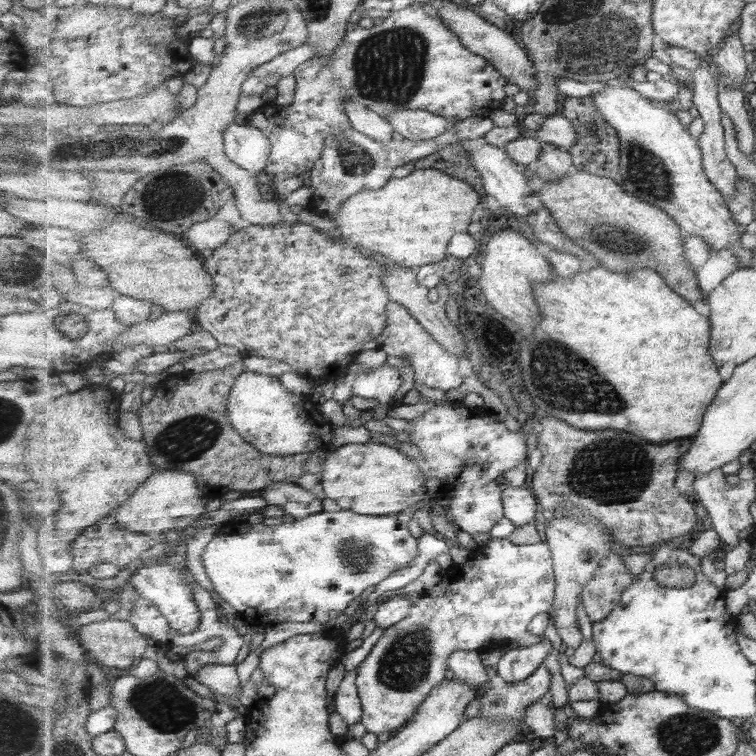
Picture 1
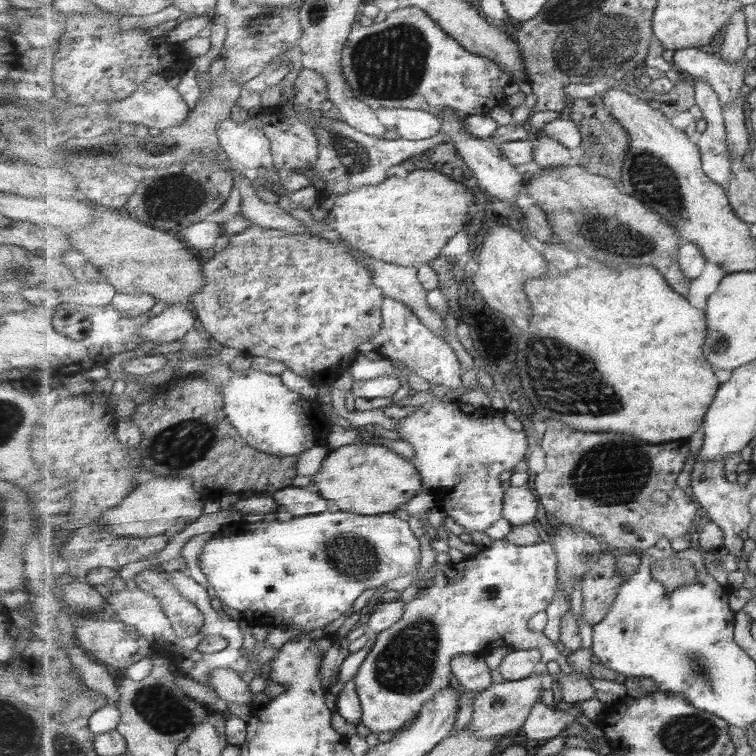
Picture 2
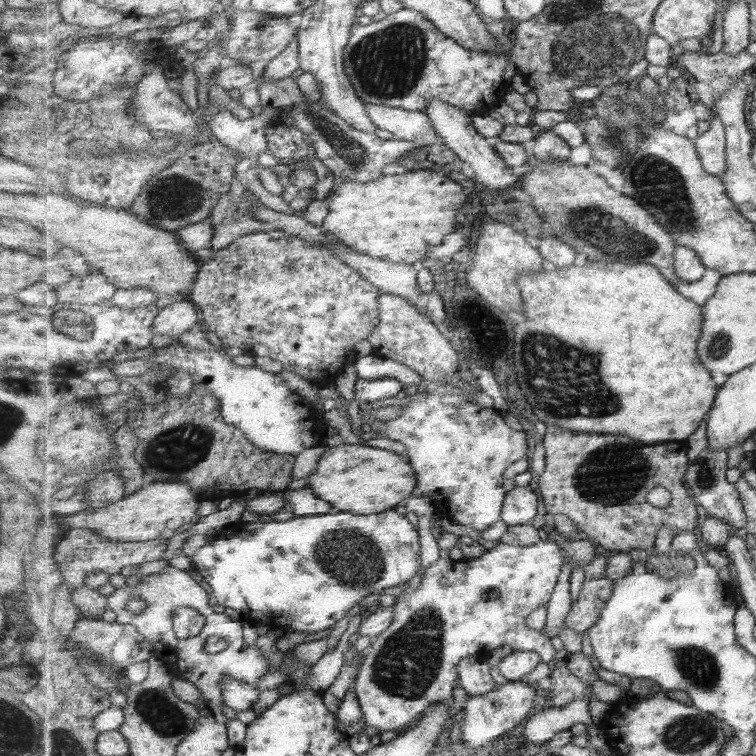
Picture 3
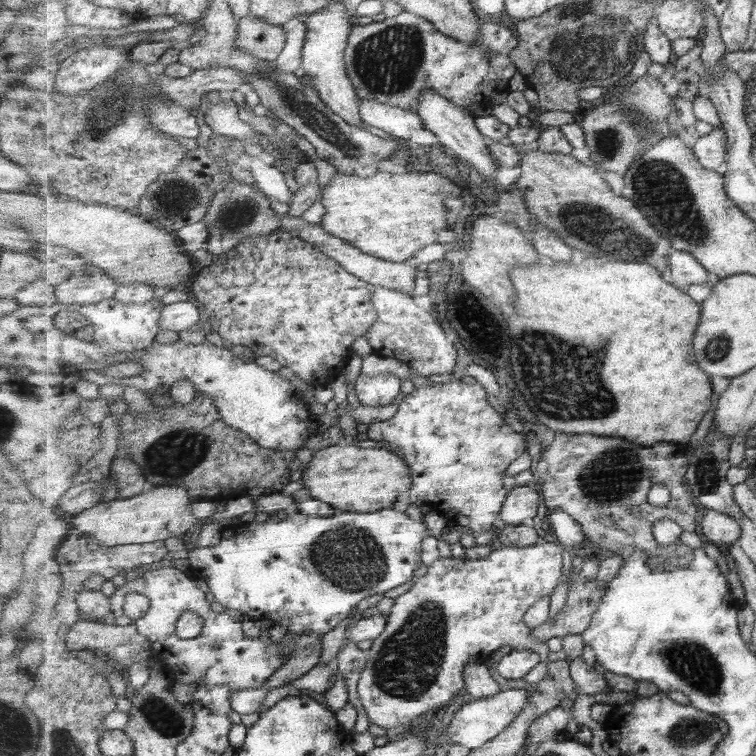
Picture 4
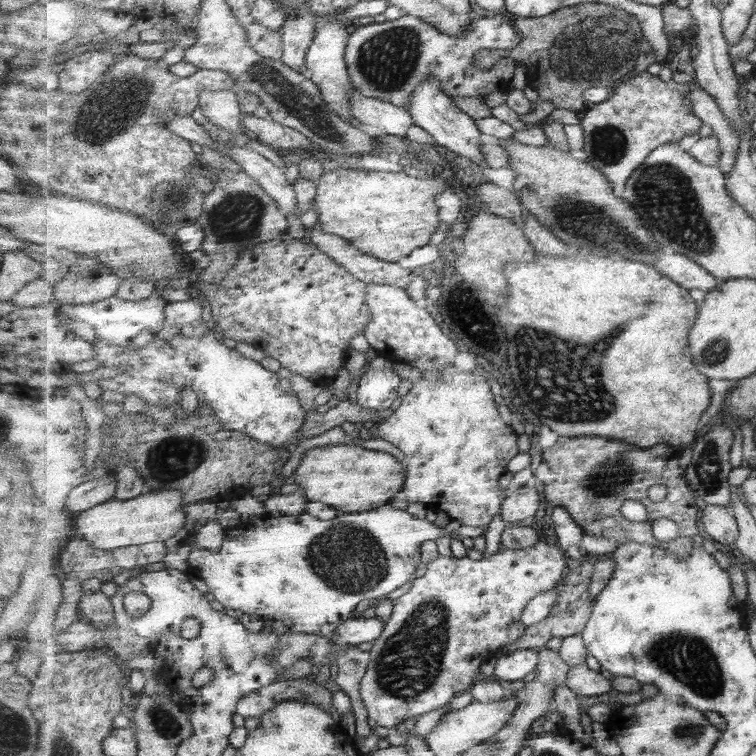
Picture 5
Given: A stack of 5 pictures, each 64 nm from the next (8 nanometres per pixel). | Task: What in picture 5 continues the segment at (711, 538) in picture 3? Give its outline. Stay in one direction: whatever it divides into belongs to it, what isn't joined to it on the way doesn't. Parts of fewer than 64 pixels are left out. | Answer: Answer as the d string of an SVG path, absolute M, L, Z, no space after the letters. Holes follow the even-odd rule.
M707 505L702 510L703 530L714 540L733 547L740 528L733 512L725 506Z

